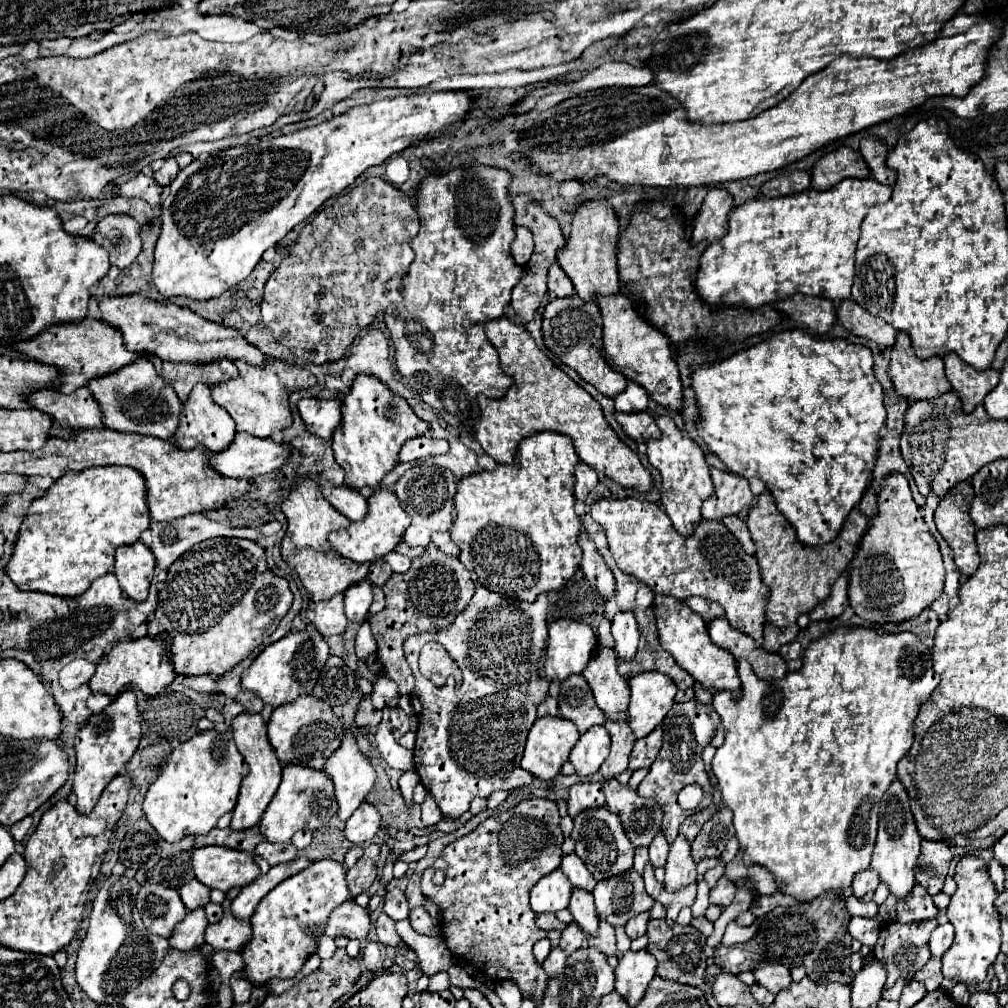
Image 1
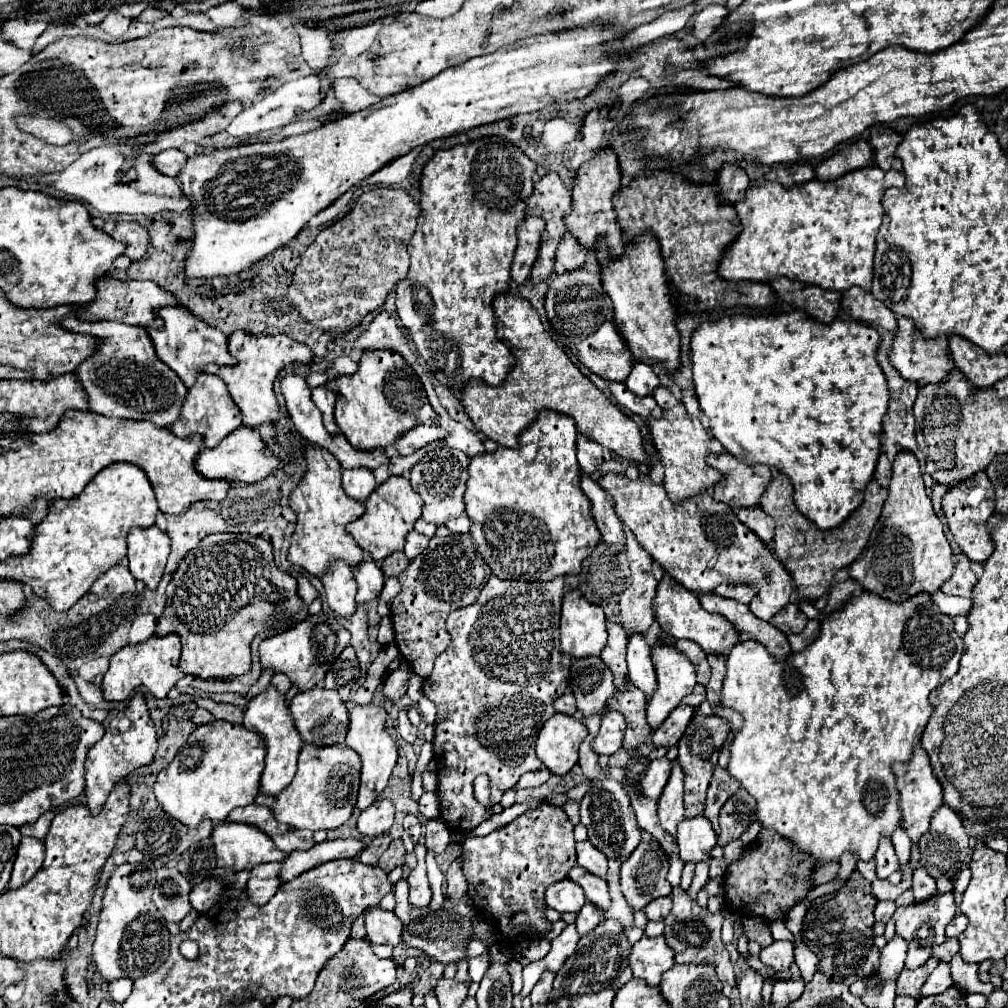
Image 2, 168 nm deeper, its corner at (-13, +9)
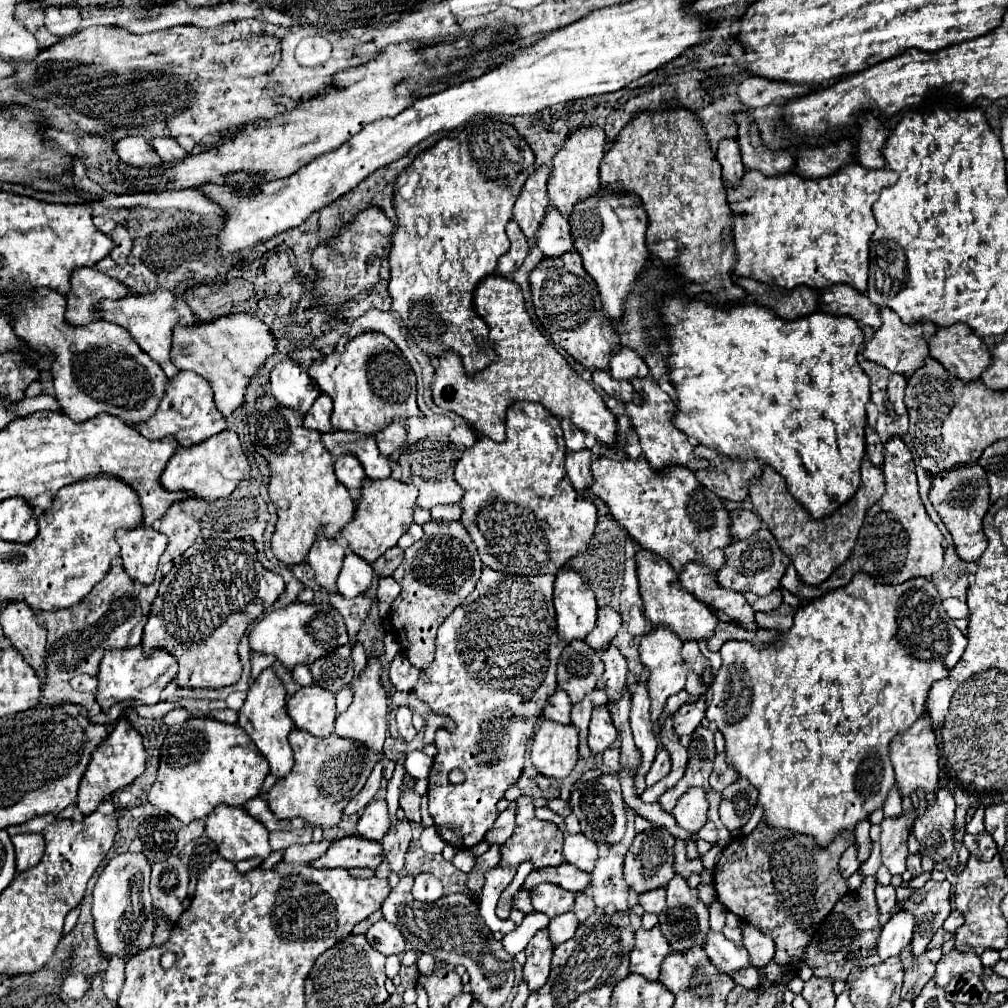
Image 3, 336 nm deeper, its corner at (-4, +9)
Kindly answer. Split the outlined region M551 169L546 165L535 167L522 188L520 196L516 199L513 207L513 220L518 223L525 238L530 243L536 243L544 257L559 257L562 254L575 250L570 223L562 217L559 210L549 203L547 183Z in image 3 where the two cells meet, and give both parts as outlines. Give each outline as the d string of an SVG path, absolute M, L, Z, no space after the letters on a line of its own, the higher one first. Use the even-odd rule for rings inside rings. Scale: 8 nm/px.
M546 165L535 167L522 188L513 207L513 220L518 223L525 238L535 243L536 234L549 209L547 183L551 169Z
M551 204L540 224L535 243L544 257L559 257L575 250L568 219L562 217L559 210Z

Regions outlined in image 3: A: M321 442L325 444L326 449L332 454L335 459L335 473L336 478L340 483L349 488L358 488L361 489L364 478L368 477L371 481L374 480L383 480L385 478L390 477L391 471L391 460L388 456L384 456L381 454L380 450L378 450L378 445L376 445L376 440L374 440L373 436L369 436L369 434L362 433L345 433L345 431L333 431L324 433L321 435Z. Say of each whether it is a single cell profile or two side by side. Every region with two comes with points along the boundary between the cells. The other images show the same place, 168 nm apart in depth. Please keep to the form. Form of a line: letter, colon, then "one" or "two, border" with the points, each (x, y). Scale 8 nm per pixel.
A: two, border (334, 458), (343, 453), (352, 454), (360, 462), (367, 476)

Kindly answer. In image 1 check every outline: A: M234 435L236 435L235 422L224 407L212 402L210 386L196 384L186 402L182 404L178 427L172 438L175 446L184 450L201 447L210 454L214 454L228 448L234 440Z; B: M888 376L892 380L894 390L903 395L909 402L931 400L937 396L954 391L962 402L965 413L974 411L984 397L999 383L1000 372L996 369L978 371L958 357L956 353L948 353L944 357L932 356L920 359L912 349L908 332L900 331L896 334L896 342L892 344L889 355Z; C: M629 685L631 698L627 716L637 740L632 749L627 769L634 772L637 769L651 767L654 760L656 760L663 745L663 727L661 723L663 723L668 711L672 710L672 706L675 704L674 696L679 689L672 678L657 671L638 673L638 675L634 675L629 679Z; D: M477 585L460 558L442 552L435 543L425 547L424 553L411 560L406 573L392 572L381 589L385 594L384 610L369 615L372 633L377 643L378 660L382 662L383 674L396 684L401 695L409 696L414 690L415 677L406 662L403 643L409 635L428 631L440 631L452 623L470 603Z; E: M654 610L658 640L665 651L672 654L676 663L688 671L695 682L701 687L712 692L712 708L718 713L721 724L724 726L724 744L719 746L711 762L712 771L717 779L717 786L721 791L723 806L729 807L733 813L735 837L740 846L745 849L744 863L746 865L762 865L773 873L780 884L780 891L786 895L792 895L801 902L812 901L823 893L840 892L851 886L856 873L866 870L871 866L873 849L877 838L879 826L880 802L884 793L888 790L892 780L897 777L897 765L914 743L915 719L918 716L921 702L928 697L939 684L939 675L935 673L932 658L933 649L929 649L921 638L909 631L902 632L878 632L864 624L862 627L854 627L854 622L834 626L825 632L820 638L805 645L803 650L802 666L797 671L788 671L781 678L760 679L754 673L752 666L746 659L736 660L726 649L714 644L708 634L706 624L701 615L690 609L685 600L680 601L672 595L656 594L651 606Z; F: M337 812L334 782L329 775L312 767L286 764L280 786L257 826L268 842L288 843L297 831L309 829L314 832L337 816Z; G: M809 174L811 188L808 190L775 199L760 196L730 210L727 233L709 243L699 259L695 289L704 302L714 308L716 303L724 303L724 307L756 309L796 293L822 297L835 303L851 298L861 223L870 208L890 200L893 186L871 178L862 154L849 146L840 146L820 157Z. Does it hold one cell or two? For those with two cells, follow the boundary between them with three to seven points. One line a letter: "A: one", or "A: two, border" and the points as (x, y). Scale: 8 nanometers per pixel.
A: one
B: two, border (943, 357), (944, 371), (951, 389)
C: two, border (660, 726), (658, 725), (645, 737), (637, 739)
D: one
E: two, border (737, 660), (735, 667), (740, 693), (735, 696), (727, 689), (720, 689), (714, 693)
F: one
G: two, border (870, 178), (848, 177), (834, 186), (823, 190), (810, 188)

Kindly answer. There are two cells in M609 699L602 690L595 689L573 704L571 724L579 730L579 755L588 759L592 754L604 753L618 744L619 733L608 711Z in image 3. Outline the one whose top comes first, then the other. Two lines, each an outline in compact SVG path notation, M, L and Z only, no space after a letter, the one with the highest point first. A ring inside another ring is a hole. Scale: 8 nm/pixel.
M595 689L584 695L580 703L573 704L571 711L571 724L578 727L579 730L579 755L581 759L588 759L593 752L589 750L587 744L587 735L589 731L589 722L592 710L598 705L610 704L609 699L602 690Z
M598 705L592 710L587 744L593 754L604 753L618 744L619 733L616 730L608 705Z

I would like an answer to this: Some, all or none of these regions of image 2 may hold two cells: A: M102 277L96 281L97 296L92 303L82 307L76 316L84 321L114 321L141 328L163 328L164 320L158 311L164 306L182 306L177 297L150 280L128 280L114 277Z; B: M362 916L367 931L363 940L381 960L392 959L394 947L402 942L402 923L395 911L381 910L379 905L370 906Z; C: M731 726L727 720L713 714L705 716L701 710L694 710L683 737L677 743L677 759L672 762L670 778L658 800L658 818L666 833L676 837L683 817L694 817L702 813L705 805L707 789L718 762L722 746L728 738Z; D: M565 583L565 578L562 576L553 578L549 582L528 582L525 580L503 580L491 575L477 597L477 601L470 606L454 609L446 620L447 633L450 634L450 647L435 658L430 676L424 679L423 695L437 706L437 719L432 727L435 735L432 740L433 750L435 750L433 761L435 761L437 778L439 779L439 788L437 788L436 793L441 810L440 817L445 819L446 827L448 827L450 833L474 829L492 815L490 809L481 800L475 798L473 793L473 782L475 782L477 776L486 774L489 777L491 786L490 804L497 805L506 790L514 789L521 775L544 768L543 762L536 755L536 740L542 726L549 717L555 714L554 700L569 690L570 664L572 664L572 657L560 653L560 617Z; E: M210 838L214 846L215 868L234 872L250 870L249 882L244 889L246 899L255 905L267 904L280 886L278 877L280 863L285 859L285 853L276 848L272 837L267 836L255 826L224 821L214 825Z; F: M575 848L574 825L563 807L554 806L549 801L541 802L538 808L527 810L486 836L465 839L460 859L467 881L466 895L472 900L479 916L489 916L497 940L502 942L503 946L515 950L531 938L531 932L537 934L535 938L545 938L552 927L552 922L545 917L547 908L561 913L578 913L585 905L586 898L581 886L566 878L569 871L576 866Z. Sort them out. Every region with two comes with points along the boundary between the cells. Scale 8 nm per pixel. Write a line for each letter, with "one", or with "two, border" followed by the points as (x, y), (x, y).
A: one
B: two, border (367, 936), (372, 942), (377, 944), (389, 943), (394, 946)
C: two, border (676, 760), (677, 765), (683, 772), (684, 816)
D: one
E: two, border (279, 863), (264, 862), (255, 865), (250, 871)
F: two, border (565, 877), (553, 882), (543, 892), (543, 899), (548, 907)

